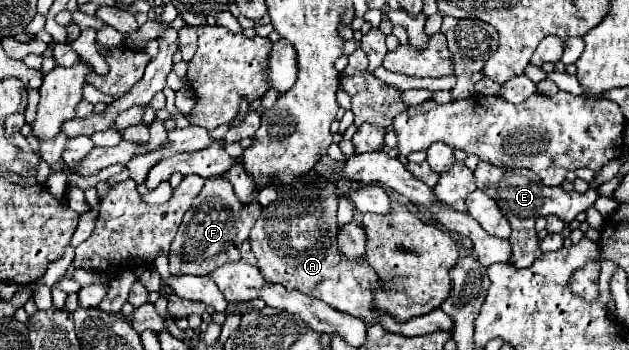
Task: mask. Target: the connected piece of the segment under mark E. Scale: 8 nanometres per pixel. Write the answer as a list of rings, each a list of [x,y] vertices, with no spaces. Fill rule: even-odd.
[[[488,162],[478,164],[478,168],[474,170],[474,178],[476,178],[476,186],[482,192],[490,194],[498,202],[500,210],[506,214],[506,218],[512,224],[512,234],[510,234],[512,258],[510,258],[510,264],[514,264],[516,268],[532,266],[534,260],[538,260],[542,256],[538,232],[534,228],[536,218],[556,214],[562,220],[574,220],[580,212],[584,212],[588,206],[592,206],[600,198],[598,184],[590,186],[586,192],[570,192],[568,194],[560,186],[554,186],[554,188],[544,186],[532,170],[506,170],[506,168],[496,168]]]

